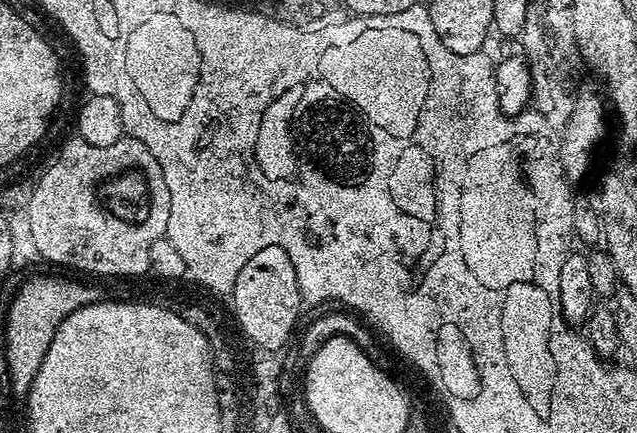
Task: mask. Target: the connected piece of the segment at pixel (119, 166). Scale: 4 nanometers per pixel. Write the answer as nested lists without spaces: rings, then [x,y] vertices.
[[[72,136],[68,143],[63,143],[59,147],[63,153],[56,166],[50,168],[44,166],[47,173],[37,190],[32,202],[32,233],[35,234],[36,244],[40,258],[45,262],[57,262],[60,266],[73,266],[76,270],[85,270],[88,274],[113,274],[116,278],[128,278],[131,274],[149,273],[150,248],[154,240],[165,237],[168,232],[168,221],[170,220],[170,188],[166,188],[166,176],[162,176],[162,168],[158,160],[154,160],[154,155],[150,153],[150,148],[142,144],[136,138],[122,137],[114,144],[109,144],[106,148],[94,148],[94,144],[86,144],[78,136]]]

